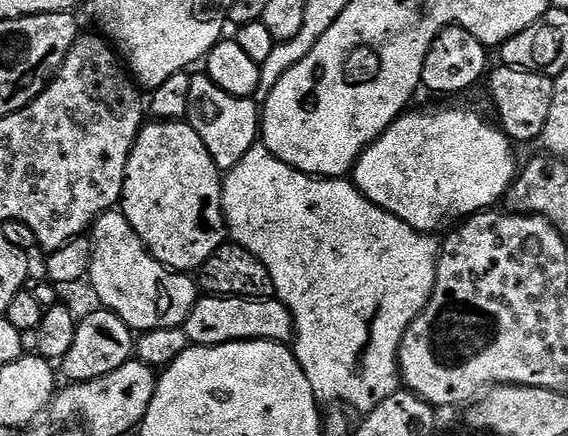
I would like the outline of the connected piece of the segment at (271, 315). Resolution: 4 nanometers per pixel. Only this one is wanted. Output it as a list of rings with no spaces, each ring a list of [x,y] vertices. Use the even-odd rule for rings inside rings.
[[[200,296],[189,319],[182,326],[188,342],[197,345],[224,345],[234,341],[277,341],[287,343],[294,338],[295,320],[278,299],[245,299],[244,297]]]

